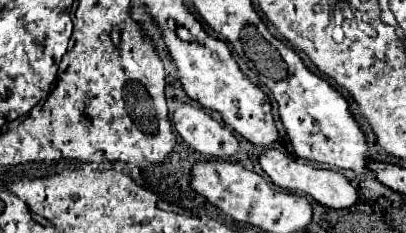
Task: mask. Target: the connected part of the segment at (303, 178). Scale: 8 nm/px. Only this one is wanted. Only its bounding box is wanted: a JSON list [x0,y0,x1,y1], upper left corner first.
[260,148,358,210]

